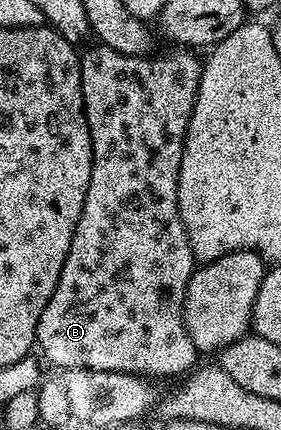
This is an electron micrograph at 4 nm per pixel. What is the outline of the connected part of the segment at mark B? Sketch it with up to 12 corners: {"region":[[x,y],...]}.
{"region":[[81,55],[94,167],[38,321],[61,368],[186,376],[203,59]]}

